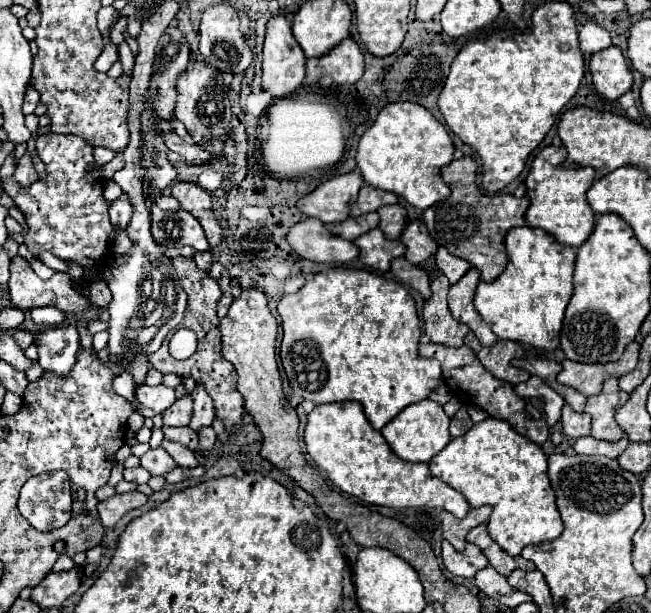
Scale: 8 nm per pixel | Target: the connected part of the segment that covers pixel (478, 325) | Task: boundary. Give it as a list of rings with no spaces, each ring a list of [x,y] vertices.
[[[471,267],[455,285],[449,289],[449,309],[453,317],[465,325],[471,327],[471,331],[479,337],[479,341],[487,347],[491,347],[497,341],[497,335],[487,327],[487,323],[481,319],[479,311],[473,305],[475,287],[479,283],[479,271]]]

